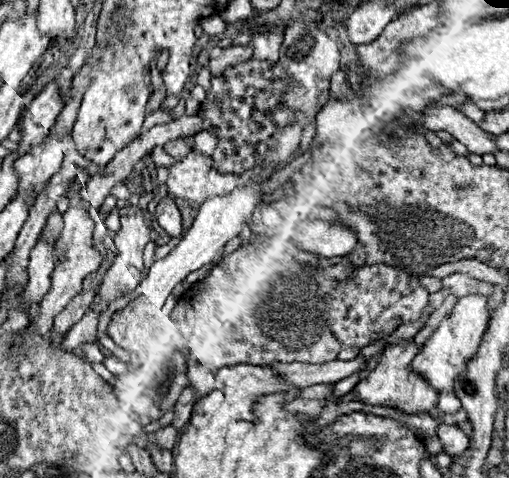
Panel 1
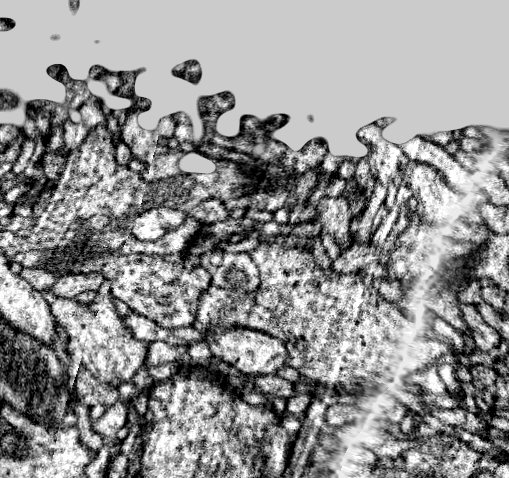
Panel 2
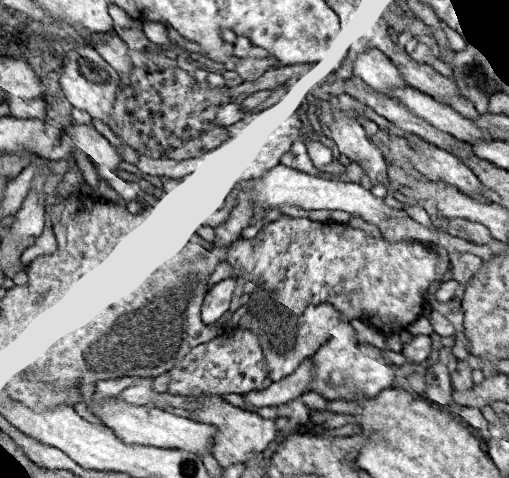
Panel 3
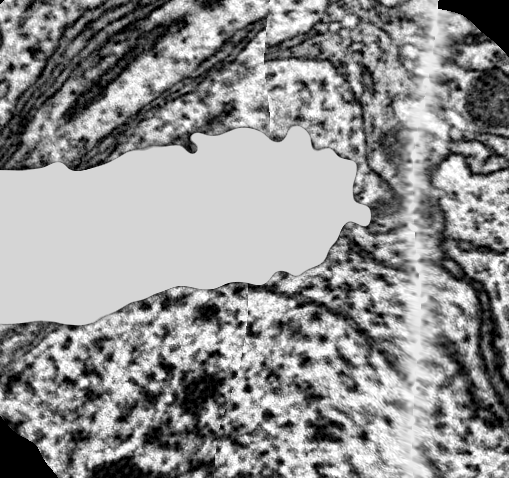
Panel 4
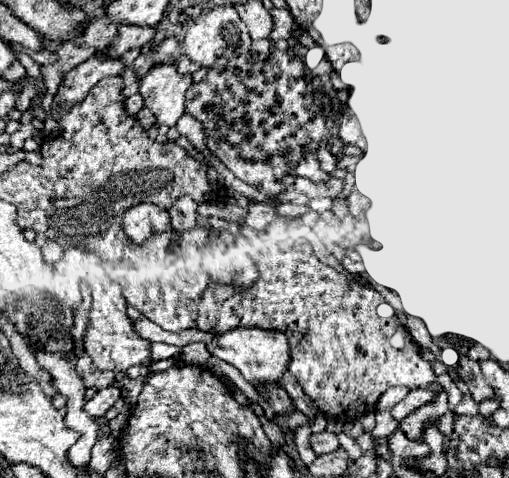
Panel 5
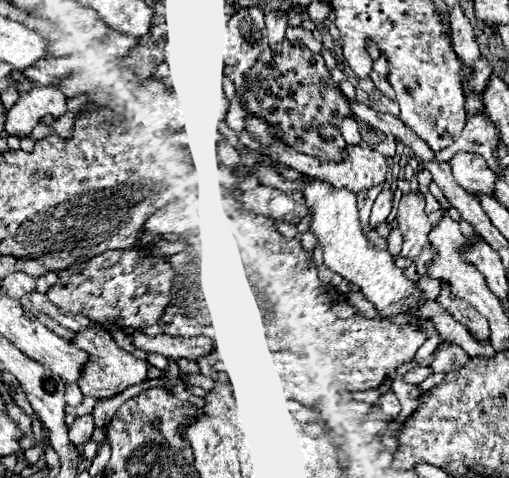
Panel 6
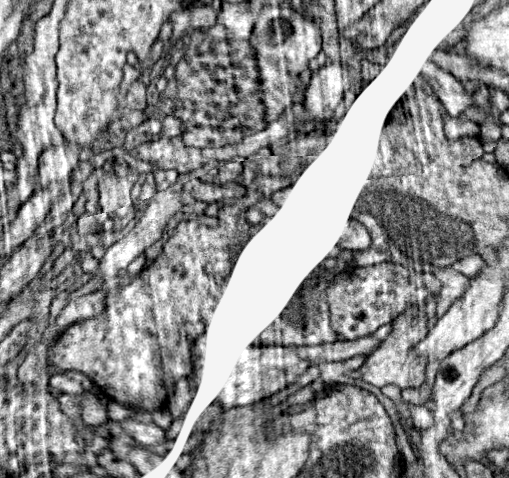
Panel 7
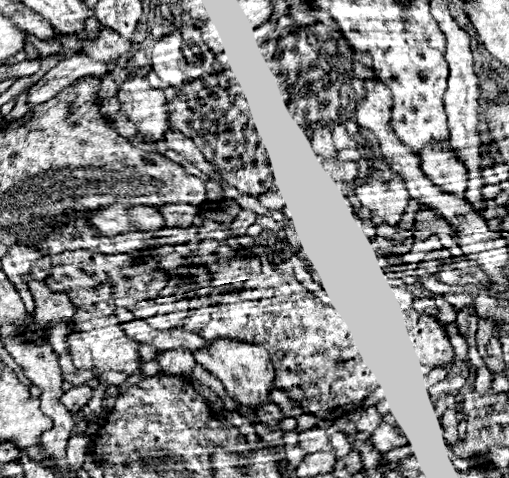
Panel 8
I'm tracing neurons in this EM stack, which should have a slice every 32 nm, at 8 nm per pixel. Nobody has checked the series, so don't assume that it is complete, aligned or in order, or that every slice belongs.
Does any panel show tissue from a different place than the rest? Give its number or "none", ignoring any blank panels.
4

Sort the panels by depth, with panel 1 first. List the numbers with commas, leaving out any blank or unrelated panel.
1, 6, 3, 7, 8, 5, 2

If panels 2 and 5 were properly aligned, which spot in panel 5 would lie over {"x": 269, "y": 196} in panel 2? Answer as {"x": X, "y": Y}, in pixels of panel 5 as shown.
{"x": 233, "y": 210}

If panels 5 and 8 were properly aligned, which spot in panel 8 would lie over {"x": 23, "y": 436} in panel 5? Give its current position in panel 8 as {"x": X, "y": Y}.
{"x": 2, "y": 417}

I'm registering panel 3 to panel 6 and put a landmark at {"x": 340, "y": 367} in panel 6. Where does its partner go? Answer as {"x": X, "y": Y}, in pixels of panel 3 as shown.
{"x": 379, "y": 297}

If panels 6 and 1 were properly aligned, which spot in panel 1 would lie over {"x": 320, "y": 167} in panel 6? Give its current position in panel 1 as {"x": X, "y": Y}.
{"x": 241, "y": 179}

